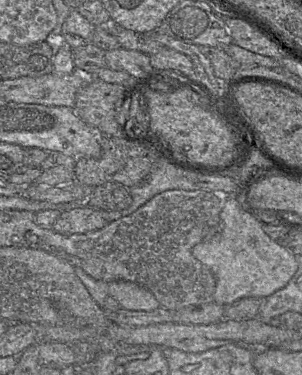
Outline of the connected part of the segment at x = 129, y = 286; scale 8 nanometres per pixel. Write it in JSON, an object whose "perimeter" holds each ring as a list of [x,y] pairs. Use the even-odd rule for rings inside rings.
{"perimeter":[[[115,280],[108,283],[108,289],[109,295],[118,301],[121,309],[152,311],[160,307],[154,294],[138,283]]]}

